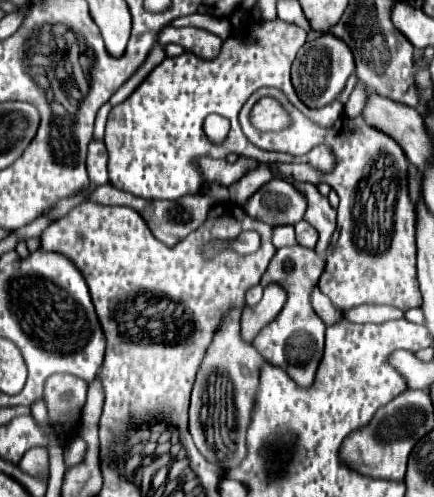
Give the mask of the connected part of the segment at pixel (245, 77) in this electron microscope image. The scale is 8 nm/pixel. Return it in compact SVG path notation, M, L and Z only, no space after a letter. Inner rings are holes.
M272 19L272 21L258 21L256 27L248 27L248 33L242 37L228 37L218 53L218 57L214 59L198 59L194 53L182 53L180 57L174 59L164 59L144 81L142 85L120 105L112 107L110 115L108 115L108 123L106 123L106 149L108 149L108 167L126 167L122 169L122 177L114 179L114 185L118 189L130 191L138 197L146 197L146 199L176 199L182 195L192 195L198 193L200 187L204 185L204 179L200 177L200 173L196 171L196 167L192 165L194 159L198 157L226 157L230 153L243 155L253 158L261 163L269 162L285 162L285 163L310 163L322 171L332 171L334 167L334 155L332 151L308 151L302 157L294 157L286 153L267 151L254 147L246 135L240 129L238 123L238 113L242 109L242 105L246 103L246 99L260 87L276 87L280 91L284 91L286 97L292 97L294 107L300 107L300 111L316 125L320 127L332 127L336 119L340 119L342 115L342 103L334 101L326 107L322 107L320 111L310 111L294 93L294 87L290 83L290 65L298 53L298 49L304 45L306 41L306 31L294 23L286 23L282 19ZM210 113L218 113L222 117L226 117L230 121L230 137L226 137L222 143L212 143L206 133L202 131L202 123Z

